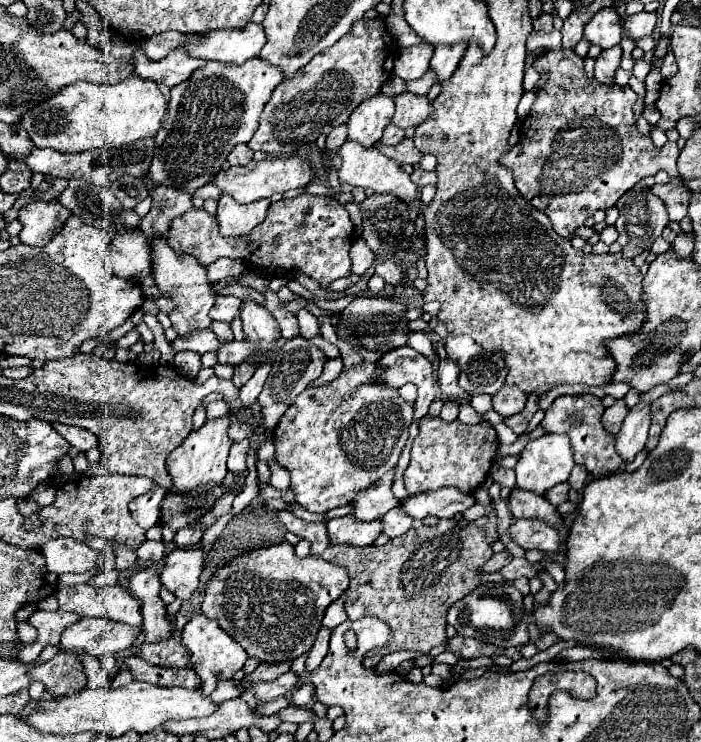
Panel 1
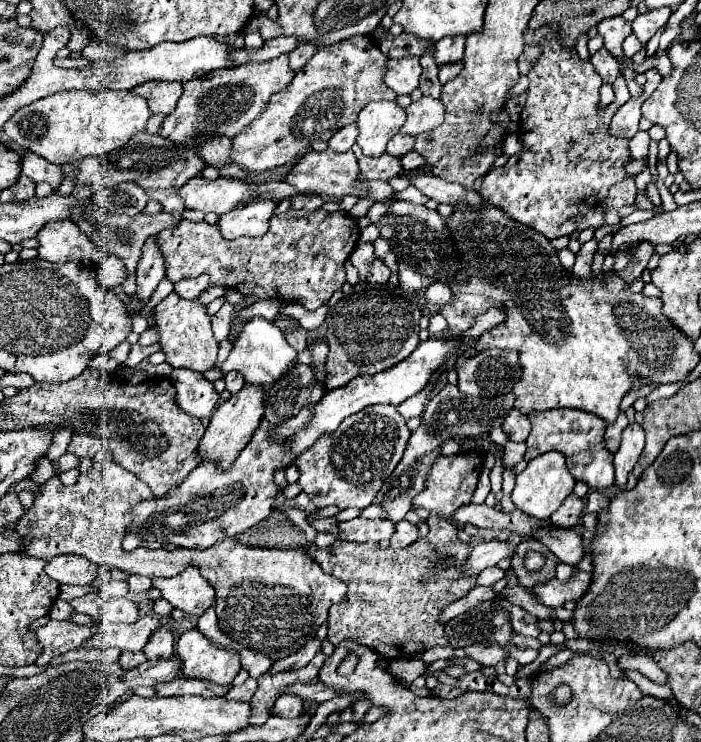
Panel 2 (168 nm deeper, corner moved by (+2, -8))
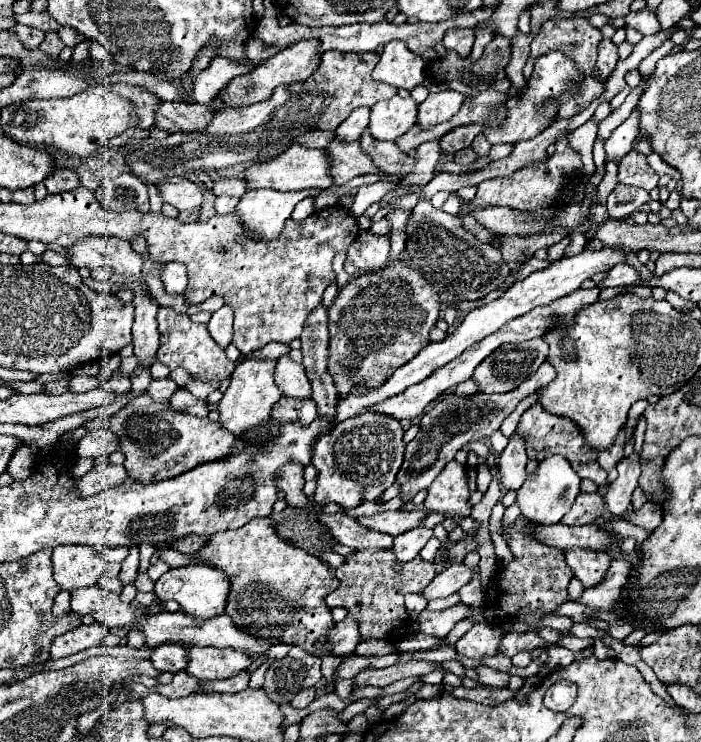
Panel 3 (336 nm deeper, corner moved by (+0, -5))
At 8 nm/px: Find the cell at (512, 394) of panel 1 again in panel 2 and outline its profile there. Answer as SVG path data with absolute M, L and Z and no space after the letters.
M511 410L503 422L503 432L509 436L511 442L525 442L531 432L531 422L519 410Z

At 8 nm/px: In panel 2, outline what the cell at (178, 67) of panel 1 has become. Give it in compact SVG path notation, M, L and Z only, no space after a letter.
M147 82L133 88L133 94L143 96L149 102L153 114L171 114L177 106L177 100L183 94L183 82Z

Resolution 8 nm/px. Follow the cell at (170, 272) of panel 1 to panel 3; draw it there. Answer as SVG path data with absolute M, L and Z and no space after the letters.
M159 307L157 321L159 321L159 335L161 335L157 359L163 365L167 365L171 371L183 367L189 373L193 373L195 379L201 381L223 381L231 377L235 363L231 363L225 357L225 349L211 339L205 323L193 323L187 313L177 313L171 307Z

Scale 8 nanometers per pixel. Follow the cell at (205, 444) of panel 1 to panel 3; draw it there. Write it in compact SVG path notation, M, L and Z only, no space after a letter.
M245 359L237 363L233 375L231 375L231 385L225 391L223 399L219 401L219 425L225 427L233 435L243 435L251 427L259 427L269 419L271 407L277 403L281 391L275 387L273 381L273 369L275 369L275 359L273 361L261 361L261 359Z

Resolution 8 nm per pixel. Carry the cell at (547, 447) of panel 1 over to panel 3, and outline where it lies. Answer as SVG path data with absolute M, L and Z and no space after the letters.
M551 455L539 461L537 469L527 475L525 483L517 491L517 505L521 507L521 513L533 523L541 523L541 525L559 523L561 517L571 509L575 497L579 495L579 483L581 479L579 475L575 475L571 463L567 463L563 455Z

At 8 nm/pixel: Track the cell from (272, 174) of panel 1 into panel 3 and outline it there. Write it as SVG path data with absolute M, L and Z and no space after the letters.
M171 177L171 179L163 179L163 183L159 183L159 193L165 203L173 205L179 211L201 213L207 189L185 177Z

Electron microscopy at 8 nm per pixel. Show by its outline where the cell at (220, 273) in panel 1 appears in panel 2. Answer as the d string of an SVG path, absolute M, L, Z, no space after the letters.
M197 276L197 278L185 278L181 282L175 282L175 292L185 298L185 300L193 300L197 298L205 288L209 286L209 278L207 276Z

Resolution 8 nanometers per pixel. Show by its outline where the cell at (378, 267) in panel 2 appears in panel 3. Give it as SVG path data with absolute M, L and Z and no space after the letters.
M363 231L347 251L347 259L359 273L371 273L389 265L389 237L377 237L371 231Z

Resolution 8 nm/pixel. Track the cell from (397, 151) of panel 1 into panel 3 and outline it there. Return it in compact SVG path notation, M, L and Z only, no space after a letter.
M331 141L329 147L331 155L335 155L335 169L331 175L335 175L335 185L345 185L357 175L365 173L381 173L379 167L373 163L371 155L361 149L361 143L337 143Z

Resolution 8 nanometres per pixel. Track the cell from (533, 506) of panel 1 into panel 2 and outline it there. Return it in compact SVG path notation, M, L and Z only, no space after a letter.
M541 528L535 532L535 538L543 542L559 558L559 562L569 566L577 566L585 554L581 536L569 528Z

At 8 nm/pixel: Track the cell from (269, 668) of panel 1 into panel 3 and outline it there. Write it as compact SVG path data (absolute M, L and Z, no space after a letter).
M345 617L341 623L337 623L329 635L327 635L327 641L325 641L325 649L331 653L331 655L349 655L355 651L355 645L359 643L359 629L357 629L357 623L355 619L351 617Z

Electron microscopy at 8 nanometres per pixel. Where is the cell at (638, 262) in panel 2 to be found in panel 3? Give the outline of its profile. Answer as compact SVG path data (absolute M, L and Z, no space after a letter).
M621 263L615 265L611 271L607 271L607 277L603 279L603 283L599 283L599 287L627 287L627 285L637 285L641 281L641 275L635 267Z

